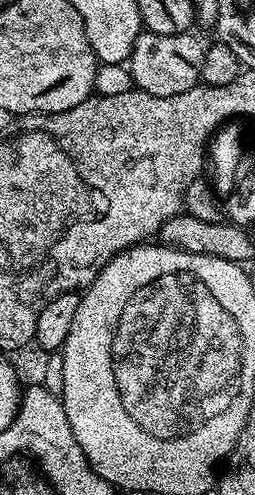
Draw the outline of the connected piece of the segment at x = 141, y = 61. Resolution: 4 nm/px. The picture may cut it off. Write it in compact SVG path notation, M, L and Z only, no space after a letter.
M142 30L127 60L134 88L155 97L175 97L179 93L187 93L201 83L205 49L206 44L200 43L193 33L160 35Z

